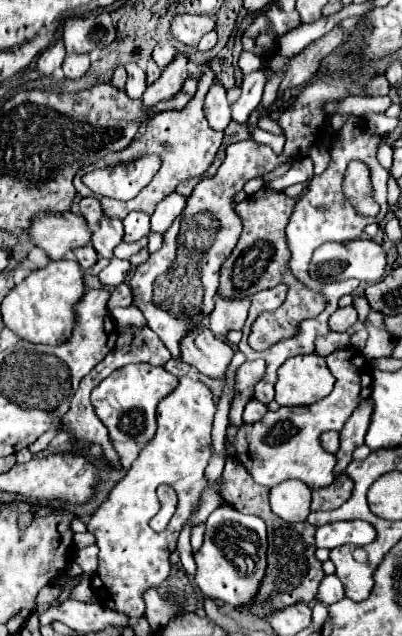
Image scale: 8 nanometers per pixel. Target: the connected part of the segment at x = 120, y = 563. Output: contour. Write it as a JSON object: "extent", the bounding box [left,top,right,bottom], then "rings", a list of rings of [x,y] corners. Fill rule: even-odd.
{"extent":[88,376,216,618],"rings":[[[188,376],[180,380],[178,388],[158,404],[158,432],[152,442],[140,452],[126,476],[112,488],[108,498],[98,506],[88,522],[88,532],[96,536],[100,566],[92,574],[92,590],[102,604],[124,612],[132,618],[144,614],[144,590],[158,586],[170,574],[170,554],[182,526],[190,520],[200,504],[200,496],[208,486],[206,466],[212,452],[212,418],[216,406],[212,392]],[[160,484],[170,484],[178,492],[178,508],[164,532],[154,532],[148,520],[157,513],[159,503],[156,490]]]}

